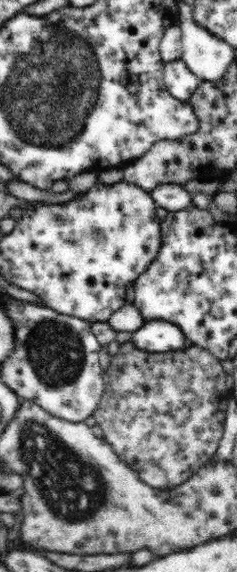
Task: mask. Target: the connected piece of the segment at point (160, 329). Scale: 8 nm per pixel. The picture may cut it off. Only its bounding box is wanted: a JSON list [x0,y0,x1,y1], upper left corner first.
[131,320,189,352]

